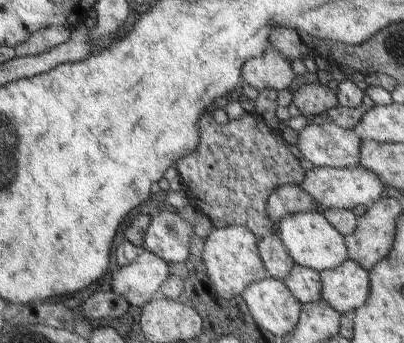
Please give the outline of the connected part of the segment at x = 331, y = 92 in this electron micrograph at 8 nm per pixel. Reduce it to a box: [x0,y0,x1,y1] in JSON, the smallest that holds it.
[292,82,338,117]

